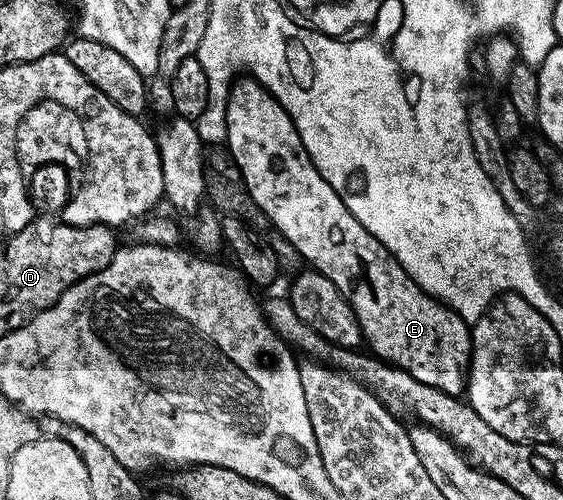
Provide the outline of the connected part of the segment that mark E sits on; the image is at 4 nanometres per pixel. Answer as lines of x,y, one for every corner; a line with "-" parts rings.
243,76
232,85
225,107
227,120
226,149
235,157
235,163
245,176
245,184
253,200
269,216
271,223
297,248
308,267
320,270
345,296
351,311
357,316
359,327
368,346
383,361
393,366
400,366
409,376
441,388
456,396
465,390
465,375
471,361
471,333
463,317
438,298
425,293
412,278
401,268
396,260
381,243
345,208
341,196
333,192
331,185
324,180
321,172
311,162
301,144
301,136
283,105
271,95
262,84
250,76

